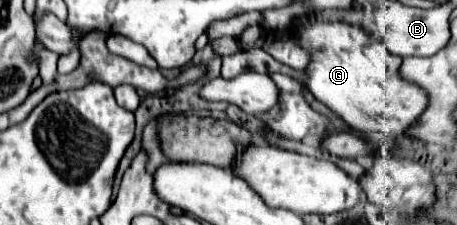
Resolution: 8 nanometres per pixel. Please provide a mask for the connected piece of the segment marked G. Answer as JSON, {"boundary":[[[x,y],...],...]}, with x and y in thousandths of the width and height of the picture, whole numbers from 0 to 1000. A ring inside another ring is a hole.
{"boundary":[[[685,102],[654,129],[650,173],[685,244],[667,324],[672,396],[694,449],[711,458],[777,582],[825,582],[864,636],[895,618],[917,644],[917,627],[899,618],[891,582],[939,467],[939,422],[930,422],[930,396],[912,387],[912,369],[895,369],[877,342],[877,253],[856,244],[834,173],[755,102]]]}

